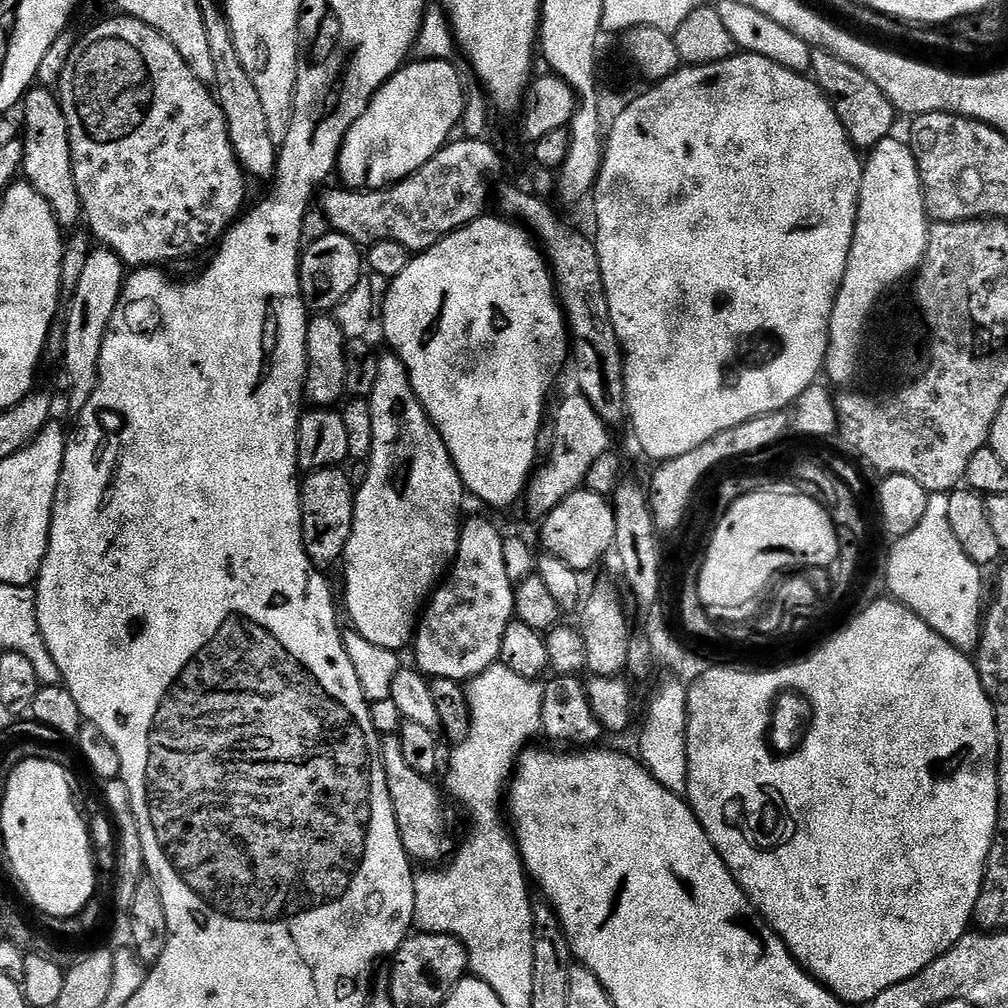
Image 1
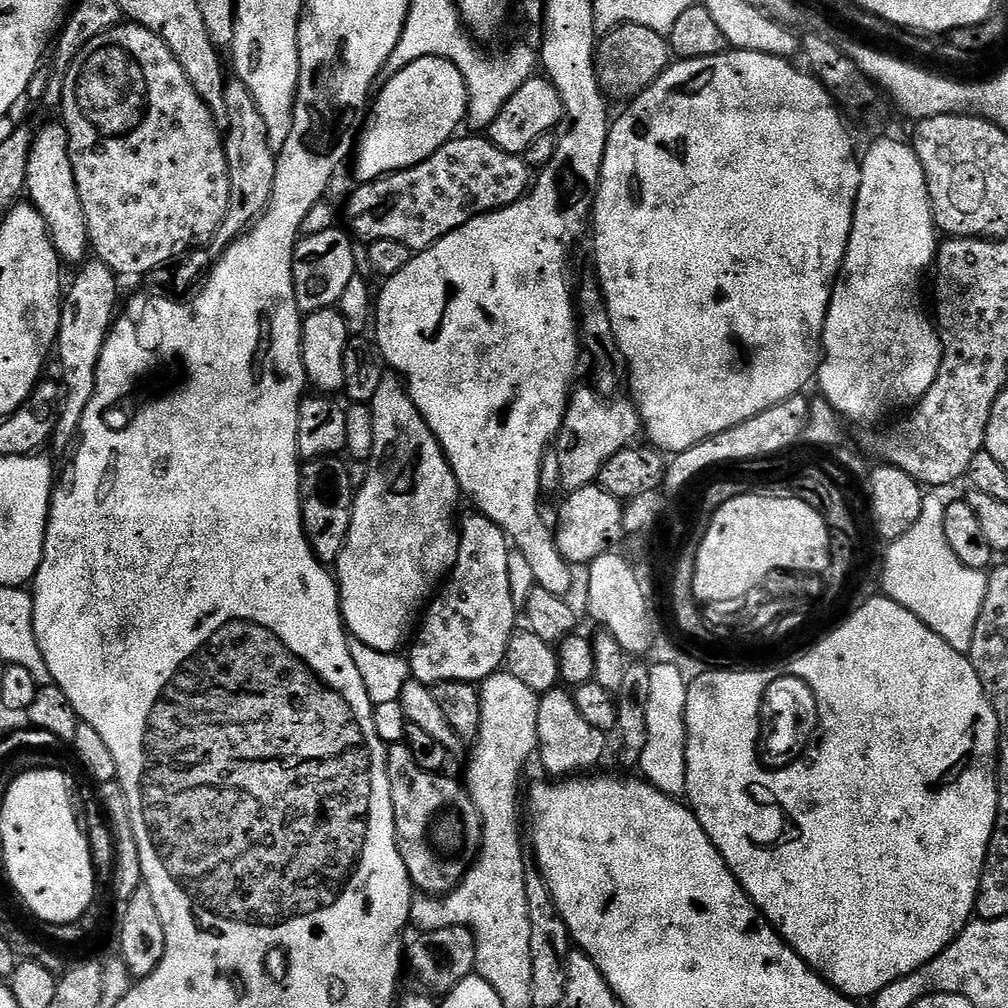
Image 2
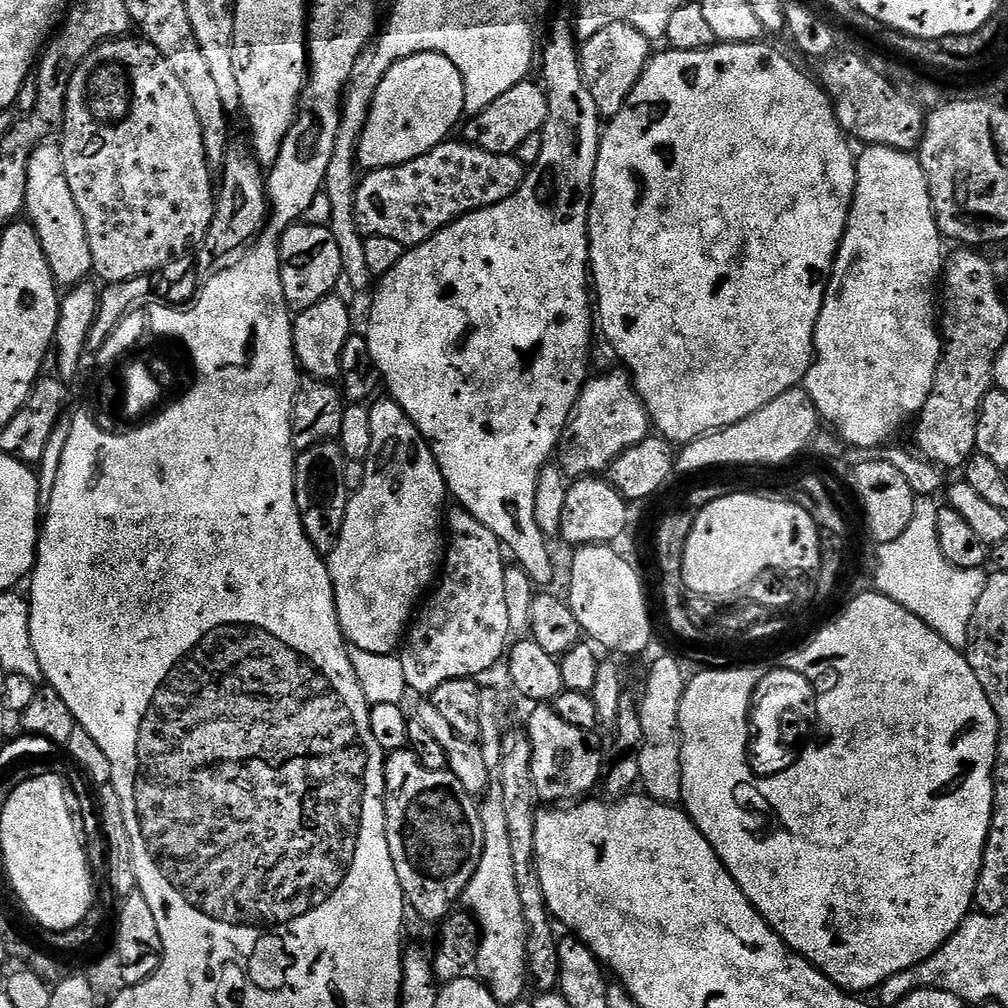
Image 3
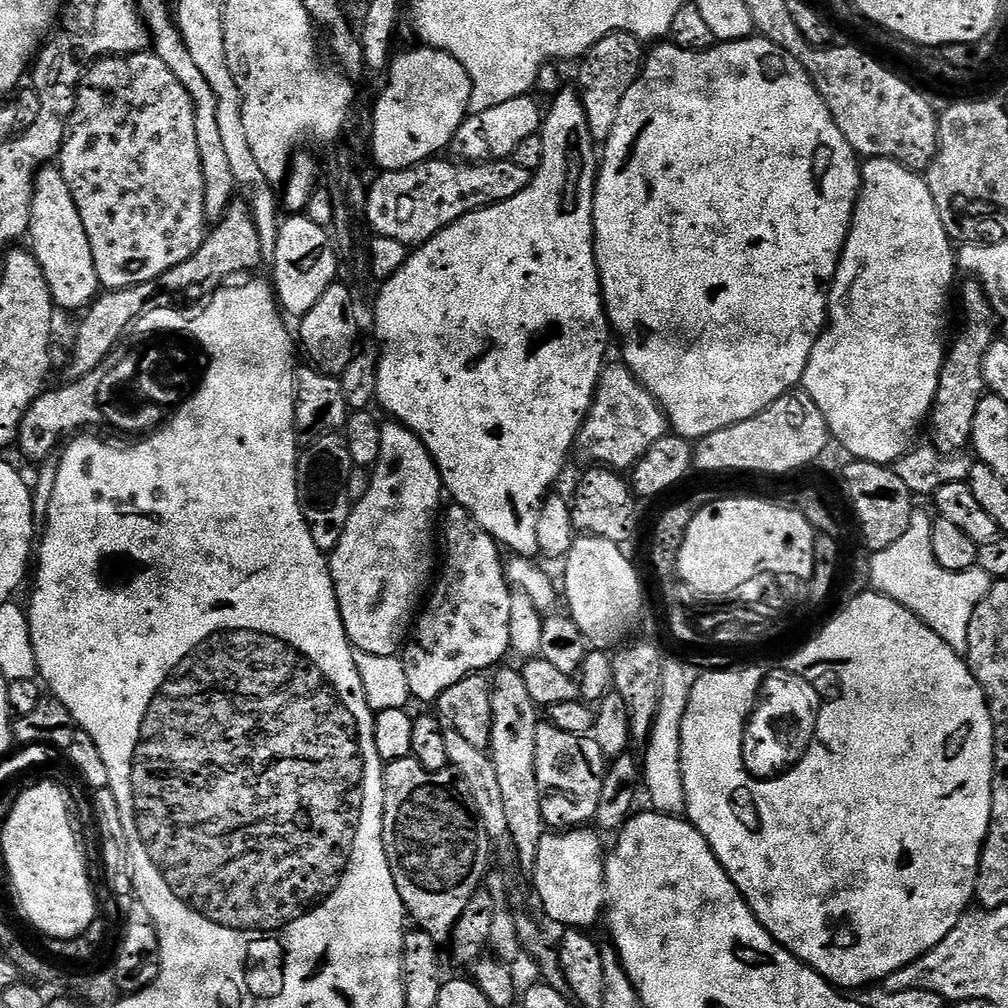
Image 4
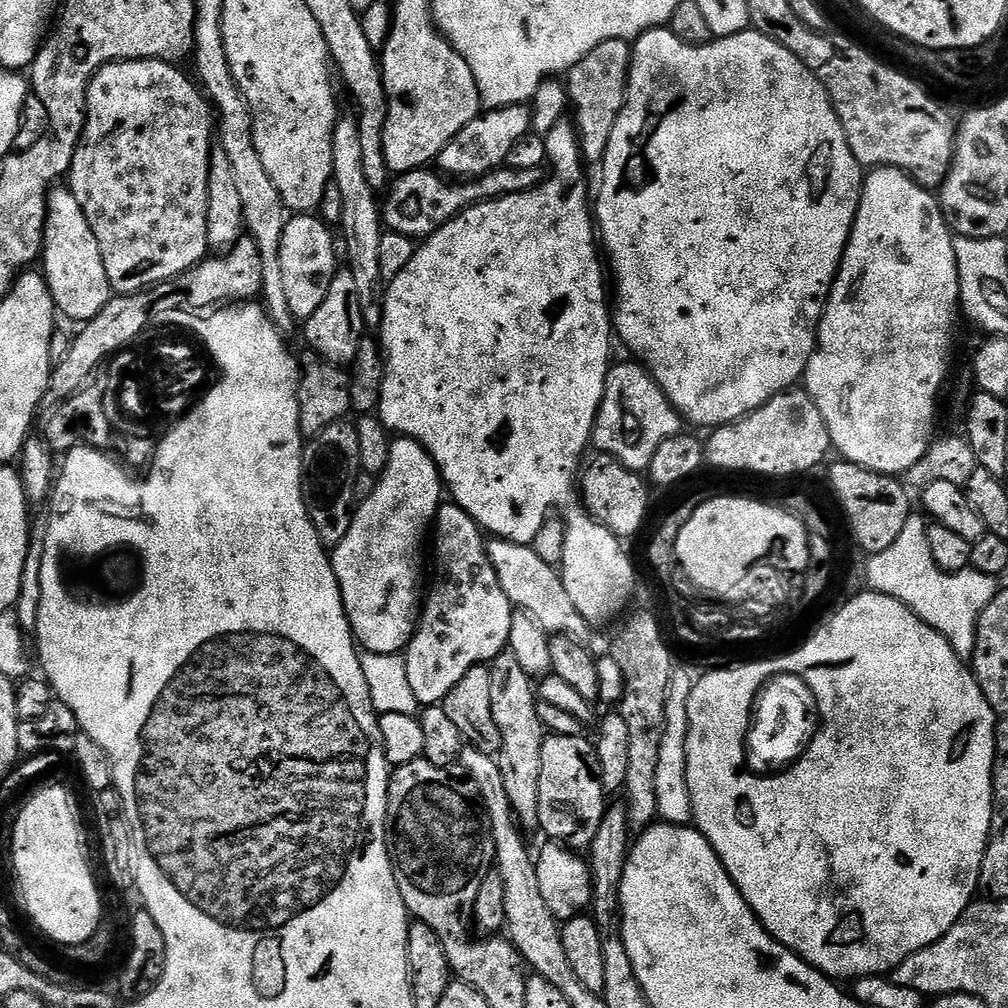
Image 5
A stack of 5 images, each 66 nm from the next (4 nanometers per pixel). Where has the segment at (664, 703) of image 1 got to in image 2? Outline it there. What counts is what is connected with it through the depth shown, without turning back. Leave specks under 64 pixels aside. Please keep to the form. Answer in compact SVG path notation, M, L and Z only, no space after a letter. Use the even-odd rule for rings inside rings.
M652 664L650 667L650 700L646 707L646 746L638 772L662 794L673 798L686 793L686 698L688 686L674 665Z

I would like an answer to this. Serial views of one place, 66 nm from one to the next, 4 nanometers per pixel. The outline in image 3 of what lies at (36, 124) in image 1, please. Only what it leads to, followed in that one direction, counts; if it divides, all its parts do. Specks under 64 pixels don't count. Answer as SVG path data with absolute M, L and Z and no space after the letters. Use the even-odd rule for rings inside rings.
M45 142L39 144L28 163L26 174L26 209L27 219L36 229L46 260L50 262L50 270L54 274L57 285L61 289L71 290L85 283L93 275L92 259L90 258L90 238L86 234L86 222L82 218L82 210L78 210L78 202L74 202L74 193L70 190L70 182L66 180L66 162L64 149L59 143Z

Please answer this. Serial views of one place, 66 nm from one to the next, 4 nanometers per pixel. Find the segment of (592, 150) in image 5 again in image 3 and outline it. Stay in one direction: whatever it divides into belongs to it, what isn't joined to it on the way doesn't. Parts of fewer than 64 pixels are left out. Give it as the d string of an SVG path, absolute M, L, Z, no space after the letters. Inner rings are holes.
M614 22L598 30L598 34L587 37L579 49L579 54L584 81L590 94L594 94L594 102L601 117L611 118L620 113L622 106L628 101L628 95L647 70L654 55L654 44L634 26Z

